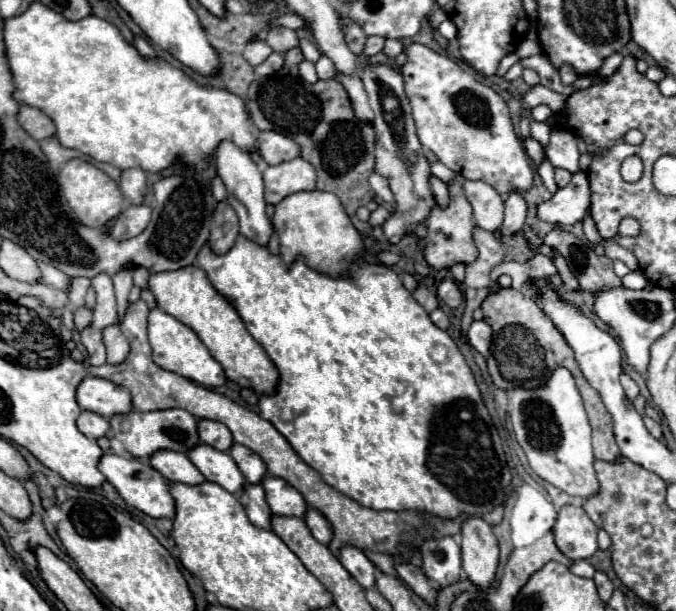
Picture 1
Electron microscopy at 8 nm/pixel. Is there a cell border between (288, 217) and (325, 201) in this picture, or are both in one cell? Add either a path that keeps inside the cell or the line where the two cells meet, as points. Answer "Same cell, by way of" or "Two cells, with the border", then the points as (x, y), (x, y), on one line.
Same cell, by way of (306, 206)

